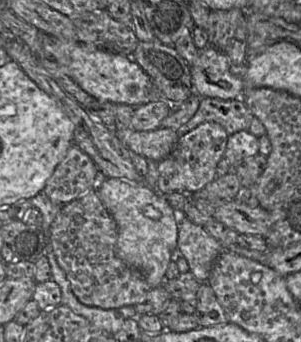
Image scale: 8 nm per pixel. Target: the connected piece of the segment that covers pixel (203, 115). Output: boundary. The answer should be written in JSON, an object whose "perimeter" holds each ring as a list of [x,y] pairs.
{"perimeter":[[[201,97],[198,110],[194,116],[176,132],[182,136],[202,123],[217,123],[224,128],[228,136],[240,131],[247,131],[253,118],[252,112],[242,98],[221,100]]]}

